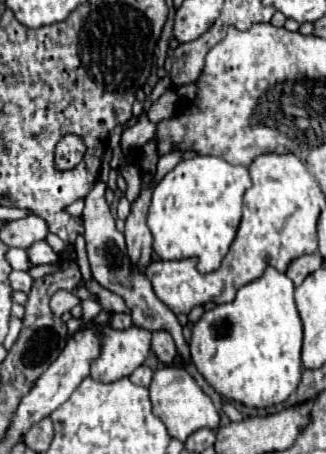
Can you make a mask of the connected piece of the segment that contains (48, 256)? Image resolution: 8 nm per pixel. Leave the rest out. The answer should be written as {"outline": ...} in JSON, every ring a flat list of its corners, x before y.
{"outline":[[37,242,27,252,29,252,33,264,49,264,49,262,57,262,59,260,59,254,53,252,53,248,47,242]]}

